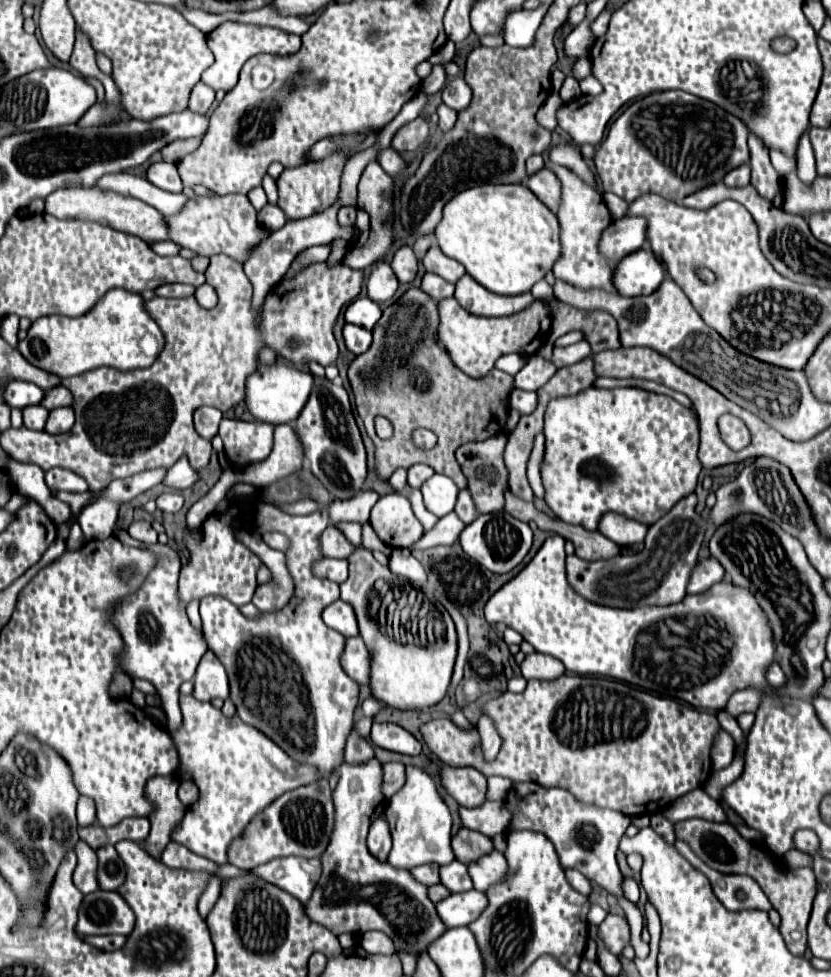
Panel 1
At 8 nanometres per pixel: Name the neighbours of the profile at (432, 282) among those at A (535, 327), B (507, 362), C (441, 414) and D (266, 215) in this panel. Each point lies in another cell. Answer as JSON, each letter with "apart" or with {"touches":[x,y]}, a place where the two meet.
{"A":{"touches":[445,297]},"B":"apart","C":{"touches":[428,294]},"D":"apart"}

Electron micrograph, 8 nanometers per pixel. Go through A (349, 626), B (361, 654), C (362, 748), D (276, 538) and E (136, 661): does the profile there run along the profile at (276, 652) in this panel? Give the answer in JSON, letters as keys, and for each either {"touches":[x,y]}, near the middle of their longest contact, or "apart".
{"A":{"touches":[327,625]},"B":{"touches":[342,664]},"C":{"touches":[344,742]},"D":{"touches":[283,534]},"E":{"touches":[205,641]}}

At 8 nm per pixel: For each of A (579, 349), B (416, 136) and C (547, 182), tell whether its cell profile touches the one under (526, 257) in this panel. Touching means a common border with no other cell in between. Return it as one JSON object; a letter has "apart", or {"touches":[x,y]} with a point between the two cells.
{"A":"apart","B":"apart","C":{"touches":[538,197]}}

